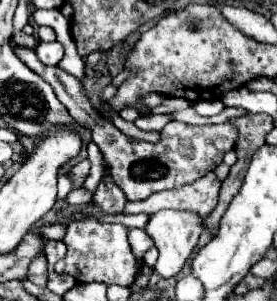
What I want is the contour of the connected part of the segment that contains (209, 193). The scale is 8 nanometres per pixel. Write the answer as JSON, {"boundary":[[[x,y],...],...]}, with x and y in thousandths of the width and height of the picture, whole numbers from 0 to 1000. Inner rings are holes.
{"boundary":[[[747,571],[726,598],[704,598],[697,611],[661,611],[653,625],[567,638],[509,671],[466,671],[466,711],[552,711],[588,691],[661,691],[697,698],[726,724],[740,724],[776,684],[783,684],[783,645],[791,645],[798,605],[776,585],[776,571]]]}

